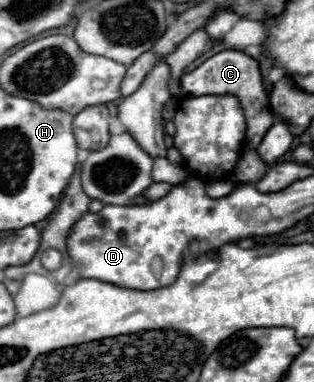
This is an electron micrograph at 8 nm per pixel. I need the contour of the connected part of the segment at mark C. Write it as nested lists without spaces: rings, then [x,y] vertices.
[[[220,51],[212,55],[208,61],[204,61],[198,69],[192,73],[182,75],[182,95],[234,95],[238,97],[244,117],[246,117],[246,147],[256,149],[266,135],[266,131],[274,125],[274,115],[268,109],[268,95],[262,87],[262,77],[258,63],[240,53],[240,51]]]

